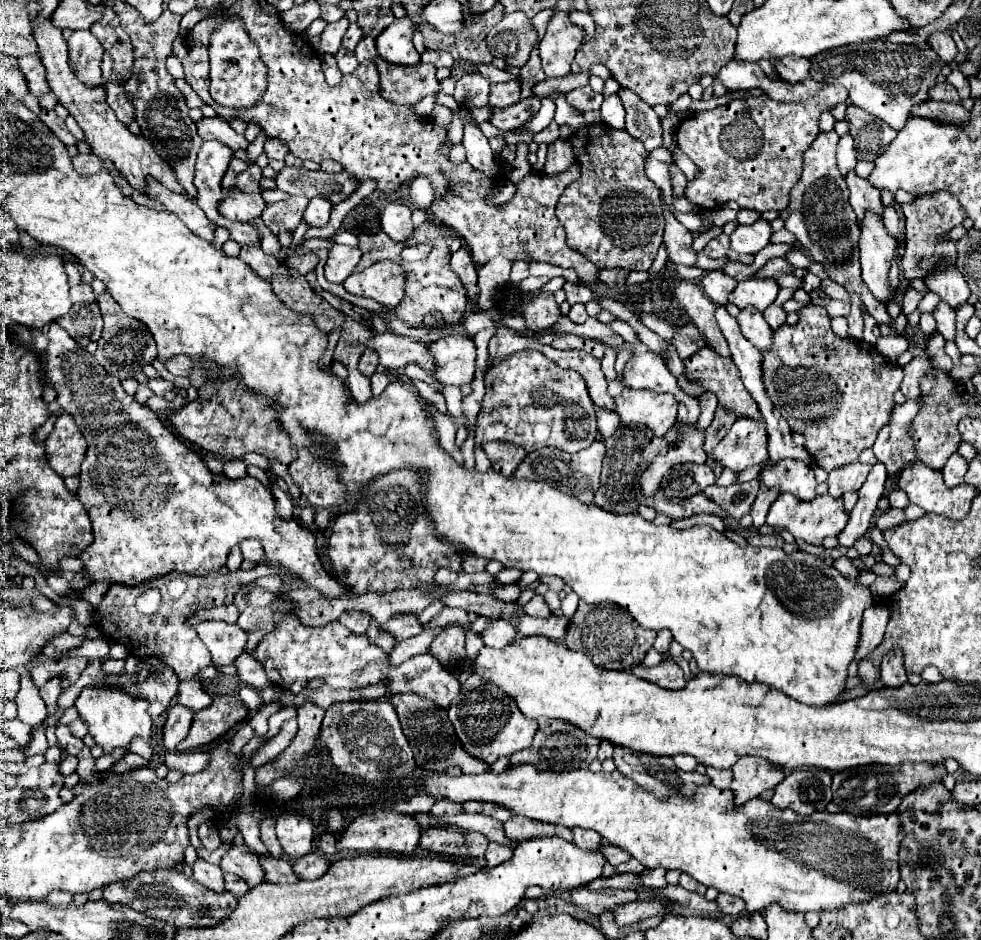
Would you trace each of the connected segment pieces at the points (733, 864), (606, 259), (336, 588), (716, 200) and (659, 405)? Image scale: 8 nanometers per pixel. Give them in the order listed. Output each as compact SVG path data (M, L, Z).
M516 765L516 767L508 767L502 773L492 773L492 771L484 771L480 775L458 775L452 777L448 773L436 773L436 771L422 771L420 773L420 785L424 787L424 793L434 797L434 799L448 799L452 803L466 803L466 801L482 801L482 803L496 803L500 807L506 807L508 811L512 811L514 815L522 815L534 821L542 821L542 823L554 823L554 825L564 825L564 827L582 827L582 829L594 829L598 831L604 841L608 841L614 847L624 849L626 853L630 853L634 859L638 859L644 867L654 869L654 867L662 867L662 869L680 869L684 873L688 873L692 879L700 881L706 887L716 887L720 893L730 893L736 897L742 897L746 901L746 911L748 913L764 913L764 909L772 903L778 903L782 909L794 911L794 913L820 913L826 909L838 909L842 905L848 903L864 903L870 901L872 897L880 895L880 893L888 893L894 891L898 881L900 881L900 873L898 873L898 849L900 849L900 841L904 839L904 831L900 825L900 817L898 813L892 815L872 815L872 817L856 817L850 813L812 813L808 817L800 817L796 815L792 809L780 809L776 805L772 805L770 801L764 799L750 799L748 803L744 803L742 807L736 807L732 801L732 791L724 789L716 789L714 785L702 785L700 789L696 789L696 793L692 797L684 797L680 793L676 795L668 795L668 797L656 797L654 793L648 793L644 789L640 789L632 779L624 777L620 771L612 771L612 773L592 773L590 769L578 769L578 771L540 771L534 765Z
M606 123L584 125L572 133L568 141L572 143L574 157L580 165L580 177L566 187L556 207L556 215L566 229L568 245L592 261L598 269L648 271L658 253L658 247L662 245L664 215L660 189L656 189L656 185L652 185L644 173L644 157L648 157L644 143L634 139L628 131L614 129Z
M50 325L50 343L46 349L46 383L56 389L58 405L78 417L78 427L88 441L86 459L82 463L80 473L80 489L78 499L86 507L92 519L94 543L80 555L84 561L84 571L98 581L110 579L128 587L164 577L172 571L204 575L216 573L226 565L226 557L230 547L242 543L244 539L258 537L264 543L266 561L270 565L278 565L294 571L304 583L316 587L326 597L340 597L348 593L344 585L324 573L322 563L316 553L314 535L296 519L282 521L274 511L274 497L268 487L264 487L254 477L244 479L228 479L226 475L214 475L202 463L200 455L188 449L170 429L150 411L146 405L138 403L132 395L124 393L120 381L110 377L102 365L94 359L94 355L86 353L68 337L68 333L58 325Z
M824 85L816 97L810 97L804 103L782 103L772 101L766 95L736 99L726 105L720 105L712 111L702 111L686 117L678 127L678 147L688 155L700 169L698 177L688 183L684 197L700 209L716 209L728 201L736 201L744 209L756 211L784 211L790 203L790 189L796 185L802 173L804 151L812 145L818 135L818 117L822 111L832 109L836 103L846 101L848 91L842 85Z
M626 387L624 393L616 397L616 413L622 423L646 425L656 437L664 437L664 433L676 423L678 401L670 393L636 391Z

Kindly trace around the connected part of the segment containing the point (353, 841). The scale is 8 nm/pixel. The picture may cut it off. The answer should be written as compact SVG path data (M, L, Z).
M378 811L374 815L360 813L340 835L336 847L338 851L390 851L390 853L406 853L410 855L418 847L420 827L412 815L400 815L396 811Z

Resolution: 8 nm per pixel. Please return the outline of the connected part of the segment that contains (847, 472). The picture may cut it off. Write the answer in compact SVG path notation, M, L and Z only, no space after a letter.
M860 461L848 463L840 469L834 469L828 473L828 493L832 497L842 497L846 491L858 491L864 481L868 479L870 473L870 465L862 465Z

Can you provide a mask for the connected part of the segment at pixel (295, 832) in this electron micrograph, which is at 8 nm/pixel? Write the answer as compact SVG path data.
M282 813L276 821L276 835L284 853L294 861L312 851L314 841L314 825L304 815Z

